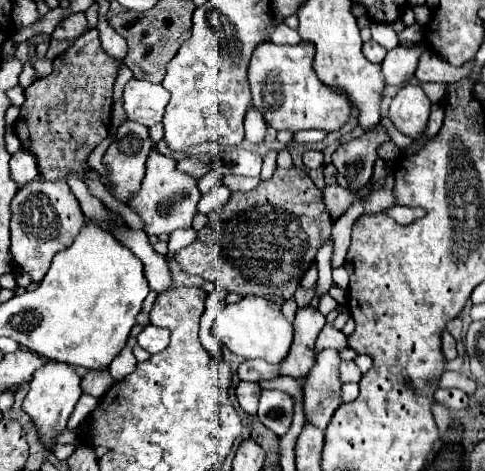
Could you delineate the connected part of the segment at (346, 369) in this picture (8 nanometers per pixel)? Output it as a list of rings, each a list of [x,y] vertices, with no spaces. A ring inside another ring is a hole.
[[[341,362],[339,364],[339,380],[341,382],[359,382],[361,372],[353,362]]]

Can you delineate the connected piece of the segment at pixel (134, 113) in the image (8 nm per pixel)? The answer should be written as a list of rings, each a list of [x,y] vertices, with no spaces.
[[[131,78],[123,90],[123,106],[127,110],[127,116],[147,128],[161,122],[169,98],[171,94],[161,84],[137,78]]]

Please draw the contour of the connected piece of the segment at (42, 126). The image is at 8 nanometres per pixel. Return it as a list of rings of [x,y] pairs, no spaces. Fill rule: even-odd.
[[[87,30],[83,36],[75,40],[75,44],[65,52],[63,58],[53,60],[53,72],[45,78],[37,78],[31,86],[25,88],[25,104],[21,106],[19,120],[15,124],[15,134],[23,144],[23,150],[31,152],[37,158],[39,178],[41,180],[65,180],[67,174],[75,172],[81,180],[89,170],[87,158],[93,148],[107,138],[111,124],[111,104],[113,104],[113,84],[117,80],[121,62],[109,56],[101,48],[99,32]]]

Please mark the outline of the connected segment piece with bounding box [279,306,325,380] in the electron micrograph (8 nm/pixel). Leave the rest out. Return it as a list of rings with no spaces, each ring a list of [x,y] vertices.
[[[307,306],[297,310],[293,328],[295,328],[295,336],[293,336],[293,344],[289,354],[283,358],[279,374],[281,376],[291,376],[295,380],[307,378],[311,366],[315,364],[315,340],[317,334],[321,332],[321,328],[325,326],[325,316]]]

